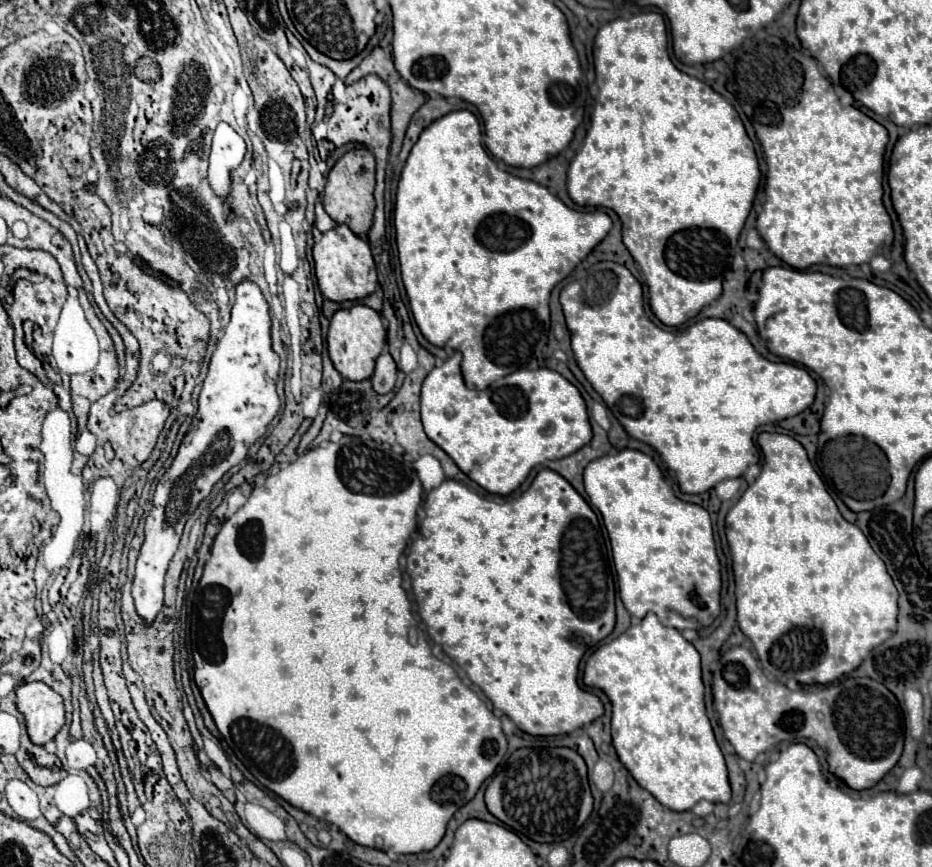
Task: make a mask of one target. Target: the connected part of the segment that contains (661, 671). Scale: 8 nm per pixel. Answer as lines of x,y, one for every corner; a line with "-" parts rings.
655,613
643,617
637,625
631,625
611,643
599,647
585,663
583,683
587,687
601,689
613,705
611,717
611,737
623,767
633,775
633,779
659,799
671,811
691,811
699,801
729,803
731,789
727,779
725,759
715,741
713,729
705,715
703,703
703,681
701,663
697,649
683,639
683,635
665,627

